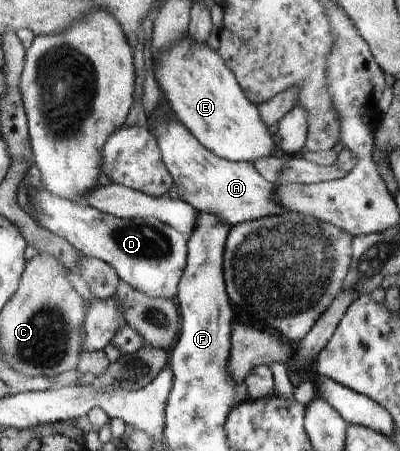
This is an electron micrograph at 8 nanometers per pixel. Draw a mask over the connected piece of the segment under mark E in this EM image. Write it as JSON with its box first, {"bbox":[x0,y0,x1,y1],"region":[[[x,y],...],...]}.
{"bbox":[154,36,280,164],"region":[[[185,36],[158,57],[154,78],[173,115],[219,157],[253,164],[261,157],[280,154],[258,107],[245,97],[223,58],[205,42]]]}

